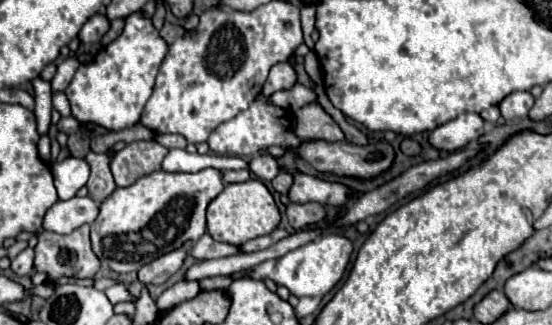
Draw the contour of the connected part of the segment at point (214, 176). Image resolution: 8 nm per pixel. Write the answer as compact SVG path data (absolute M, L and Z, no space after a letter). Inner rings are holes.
M204 168L200 172L164 172L156 170L142 176L132 186L116 188L102 204L100 214L90 226L92 250L110 270L126 274L136 272L144 264L182 248L186 242L196 242L206 234L206 208L224 190L222 172L216 168Z

